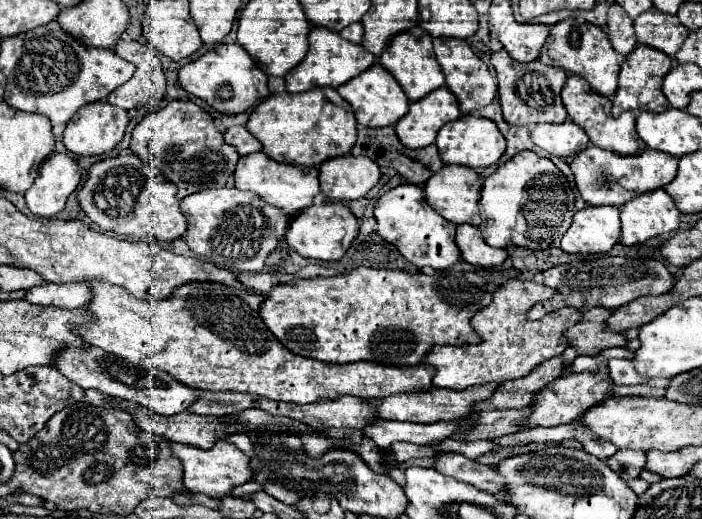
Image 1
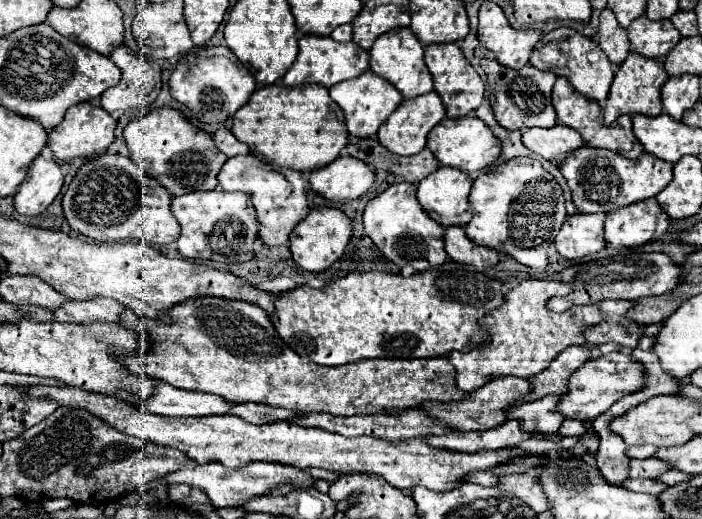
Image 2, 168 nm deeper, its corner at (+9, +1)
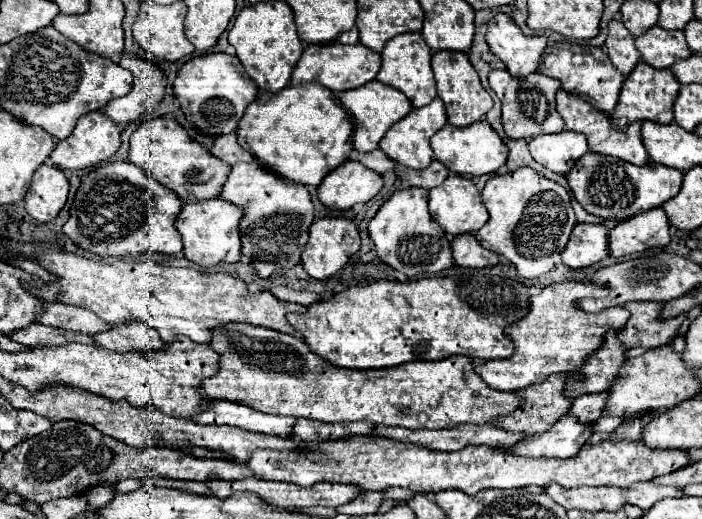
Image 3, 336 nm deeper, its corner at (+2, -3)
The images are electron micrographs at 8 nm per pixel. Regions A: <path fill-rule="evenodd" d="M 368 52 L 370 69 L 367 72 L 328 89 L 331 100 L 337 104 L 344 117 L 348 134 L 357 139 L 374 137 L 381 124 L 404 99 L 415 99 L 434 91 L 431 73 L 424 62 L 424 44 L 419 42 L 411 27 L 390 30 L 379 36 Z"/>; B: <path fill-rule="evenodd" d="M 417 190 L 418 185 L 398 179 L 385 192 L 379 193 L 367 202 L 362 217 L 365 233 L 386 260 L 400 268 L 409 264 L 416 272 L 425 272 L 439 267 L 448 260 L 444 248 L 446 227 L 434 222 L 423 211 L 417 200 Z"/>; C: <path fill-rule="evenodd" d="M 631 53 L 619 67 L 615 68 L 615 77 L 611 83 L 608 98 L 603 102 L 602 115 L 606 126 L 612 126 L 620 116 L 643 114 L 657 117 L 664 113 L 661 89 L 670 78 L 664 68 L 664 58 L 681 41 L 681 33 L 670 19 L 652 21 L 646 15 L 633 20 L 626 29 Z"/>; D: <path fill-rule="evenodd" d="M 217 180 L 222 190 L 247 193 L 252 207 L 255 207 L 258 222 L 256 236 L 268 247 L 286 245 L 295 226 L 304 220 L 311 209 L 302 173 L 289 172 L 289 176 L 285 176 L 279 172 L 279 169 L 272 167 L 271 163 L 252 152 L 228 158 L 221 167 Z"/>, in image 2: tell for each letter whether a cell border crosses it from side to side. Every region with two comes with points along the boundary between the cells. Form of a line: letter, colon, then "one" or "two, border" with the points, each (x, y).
A: two, border (369, 69), (376, 75), (386, 79), (404, 98)
B: one
C: two, border (631, 51), (637, 51), (641, 55), (663, 61)
D: one

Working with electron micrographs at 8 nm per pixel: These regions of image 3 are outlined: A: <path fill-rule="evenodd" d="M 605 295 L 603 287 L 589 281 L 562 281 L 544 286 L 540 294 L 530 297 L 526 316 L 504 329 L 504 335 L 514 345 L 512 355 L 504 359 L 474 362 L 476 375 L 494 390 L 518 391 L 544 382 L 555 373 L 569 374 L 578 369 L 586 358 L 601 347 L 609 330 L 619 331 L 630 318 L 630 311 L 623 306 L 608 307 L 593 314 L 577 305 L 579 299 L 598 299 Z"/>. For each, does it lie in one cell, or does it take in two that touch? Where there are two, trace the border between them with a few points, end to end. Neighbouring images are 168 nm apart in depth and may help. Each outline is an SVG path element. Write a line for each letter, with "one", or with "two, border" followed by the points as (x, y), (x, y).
A: one

